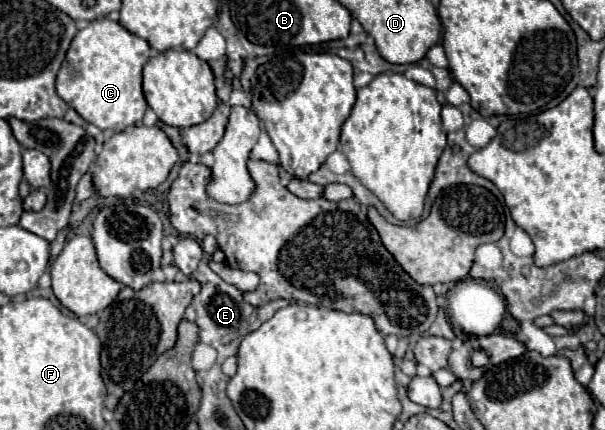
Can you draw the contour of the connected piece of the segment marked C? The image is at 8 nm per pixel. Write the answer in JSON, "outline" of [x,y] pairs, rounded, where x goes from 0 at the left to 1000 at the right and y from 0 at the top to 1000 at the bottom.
{"outline":[[[182,42],[155,47],[136,65],[96,165],[93,214],[142,284],[185,307],[202,307],[235,279],[245,242],[235,219],[235,158],[248,135],[241,93],[215,79]]]}

